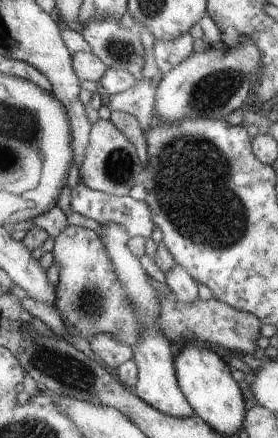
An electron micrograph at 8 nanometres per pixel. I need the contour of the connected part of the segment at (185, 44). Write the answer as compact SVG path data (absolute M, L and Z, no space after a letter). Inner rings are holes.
M188 32L173 40L156 40L153 54L162 73L167 74L194 52L194 39Z

